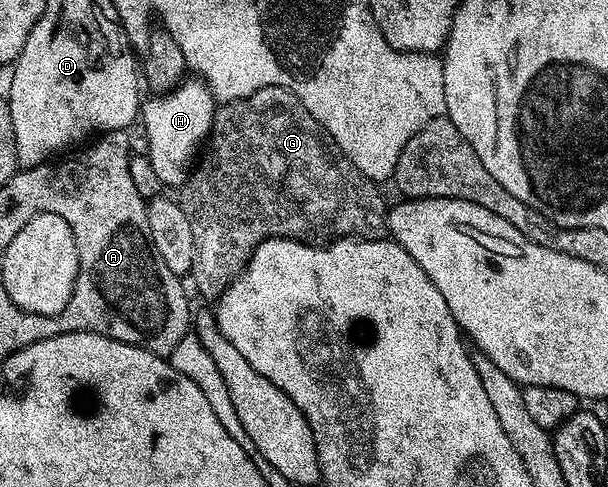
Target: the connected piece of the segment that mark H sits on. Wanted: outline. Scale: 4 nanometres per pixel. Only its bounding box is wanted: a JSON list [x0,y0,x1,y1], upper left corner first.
[141,79,217,187]

